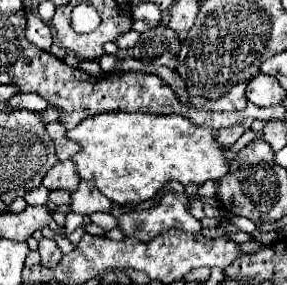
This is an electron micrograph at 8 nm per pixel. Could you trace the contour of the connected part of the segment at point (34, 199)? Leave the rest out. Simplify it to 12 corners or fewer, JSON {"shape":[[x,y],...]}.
{"shape":[[45,187],[27,191],[23,199],[27,205],[45,205],[49,189]]}

